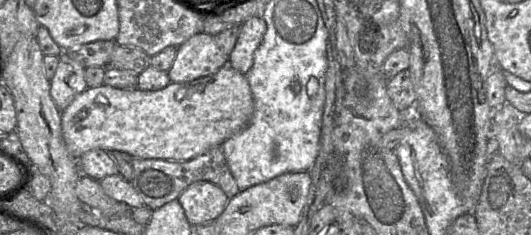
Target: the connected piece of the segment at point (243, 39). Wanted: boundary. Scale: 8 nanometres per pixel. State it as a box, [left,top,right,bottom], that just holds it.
[227,17,266,74]

